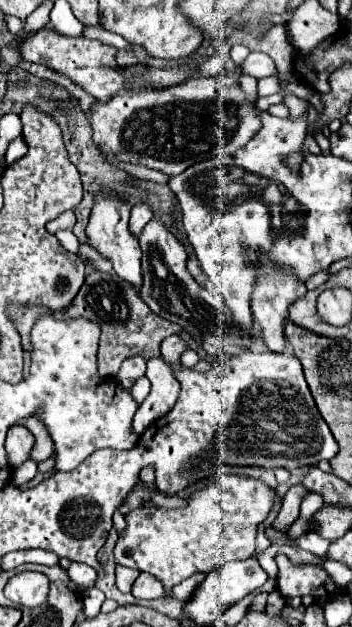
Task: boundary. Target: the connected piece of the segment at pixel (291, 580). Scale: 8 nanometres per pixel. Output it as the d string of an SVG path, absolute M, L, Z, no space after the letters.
M277 554L275 562L279 566L279 578L277 578L277 590L283 598L295 598L295 596L315 596L317 598L329 598L333 596L335 588L327 572L319 566L295 566L289 562L285 554Z

